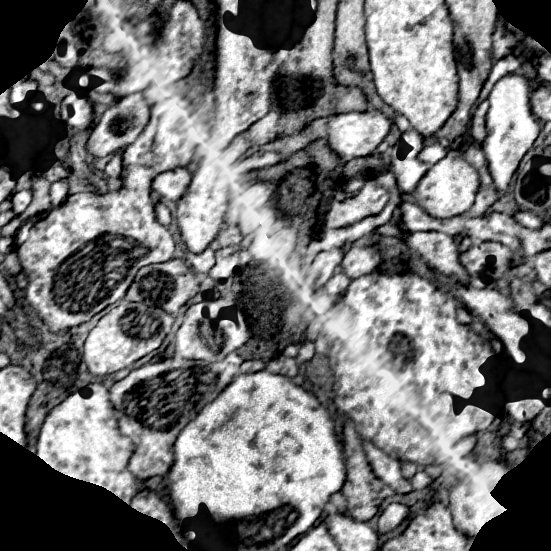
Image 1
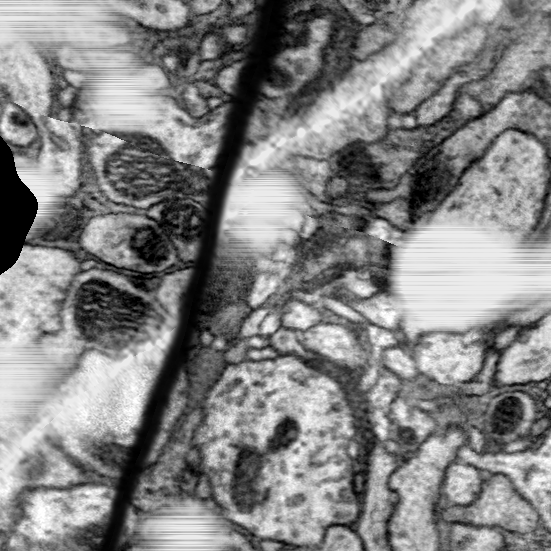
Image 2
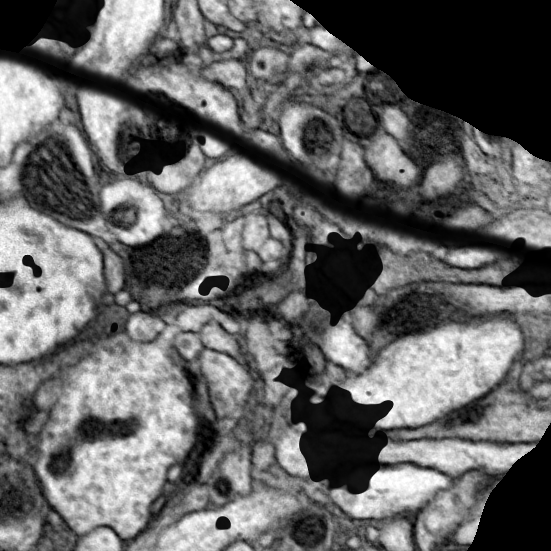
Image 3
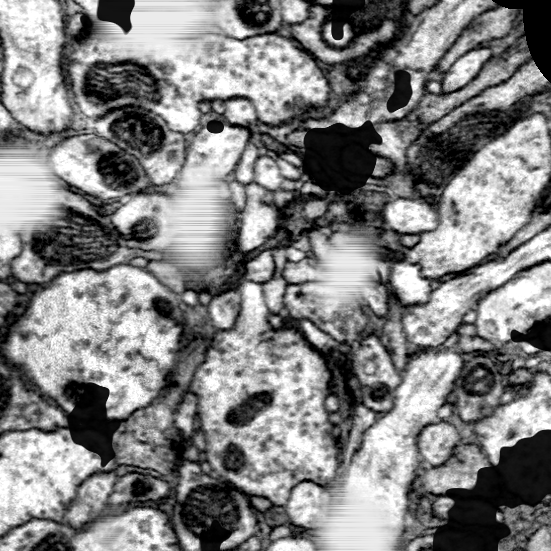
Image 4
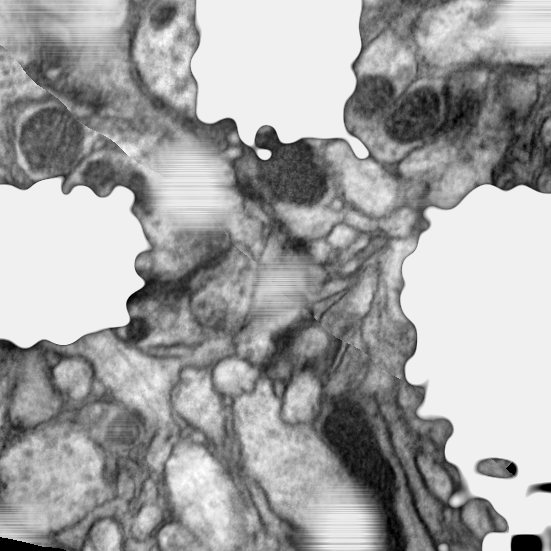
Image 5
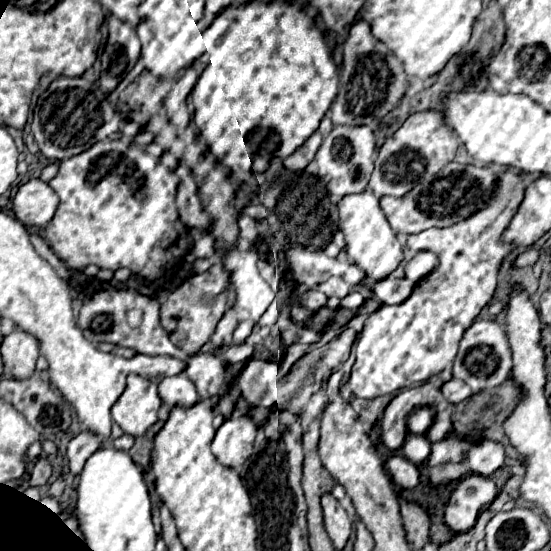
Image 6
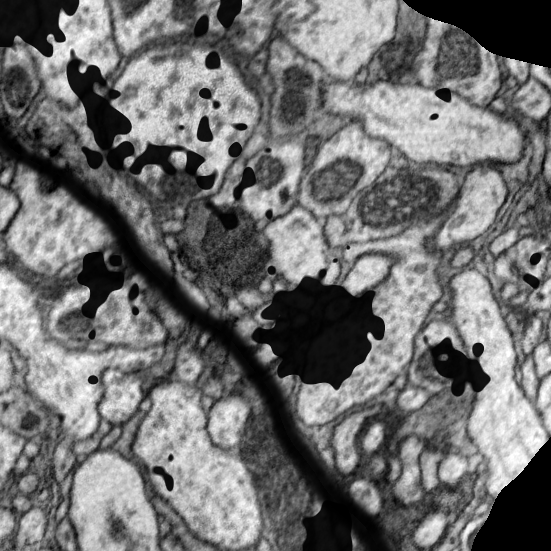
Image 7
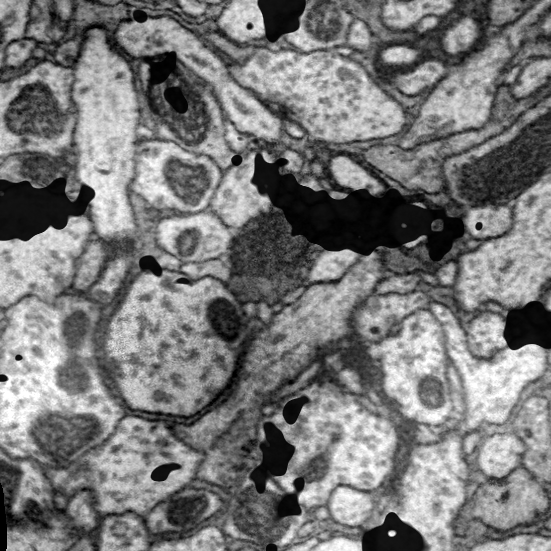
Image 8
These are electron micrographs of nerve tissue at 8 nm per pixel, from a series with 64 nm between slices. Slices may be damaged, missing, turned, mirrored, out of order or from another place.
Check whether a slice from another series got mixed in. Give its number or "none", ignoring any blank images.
none

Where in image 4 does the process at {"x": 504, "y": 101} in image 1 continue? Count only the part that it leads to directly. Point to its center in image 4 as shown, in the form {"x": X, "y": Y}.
{"x": 532, "y": 297}

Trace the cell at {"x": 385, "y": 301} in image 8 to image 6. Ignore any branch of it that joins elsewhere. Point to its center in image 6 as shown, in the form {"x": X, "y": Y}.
{"x": 190, "y": 313}

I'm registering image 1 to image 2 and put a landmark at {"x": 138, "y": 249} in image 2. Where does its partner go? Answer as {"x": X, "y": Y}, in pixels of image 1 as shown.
{"x": 140, "y": 336}

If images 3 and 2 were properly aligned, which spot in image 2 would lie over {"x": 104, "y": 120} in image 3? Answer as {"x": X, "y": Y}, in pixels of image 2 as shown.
{"x": 118, "y": 248}

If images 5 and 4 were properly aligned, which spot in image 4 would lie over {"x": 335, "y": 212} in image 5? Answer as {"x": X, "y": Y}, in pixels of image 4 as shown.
{"x": 243, "y": 187}

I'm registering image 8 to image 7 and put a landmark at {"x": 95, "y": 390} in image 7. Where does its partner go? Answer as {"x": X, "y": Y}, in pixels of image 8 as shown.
{"x": 489, "y": 353}

